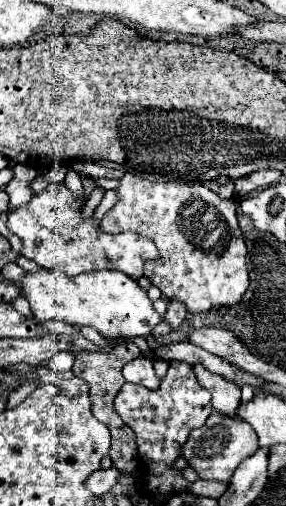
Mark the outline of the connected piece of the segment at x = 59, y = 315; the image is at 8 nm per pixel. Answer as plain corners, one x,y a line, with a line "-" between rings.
41,269
37,273
27,273
21,283
37,321
61,319
69,325
93,327
107,339
147,337
153,327
163,321
147,297
147,291
121,271
91,271
67,277
57,269

